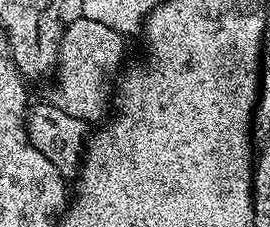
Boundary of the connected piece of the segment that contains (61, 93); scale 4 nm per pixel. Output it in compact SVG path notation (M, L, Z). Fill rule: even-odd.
M84 17L71 21L61 35L57 50L57 88L51 95L52 103L63 109L63 113L71 113L71 117L79 117L90 125L100 124L106 118L105 102L111 99L111 80L126 62L125 39L122 32L111 29L111 25L102 25L100 21Z

